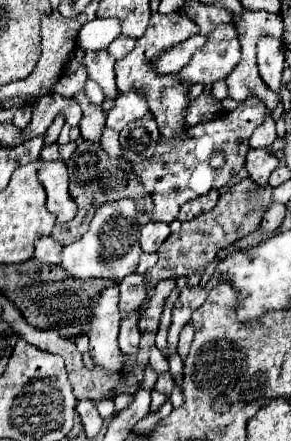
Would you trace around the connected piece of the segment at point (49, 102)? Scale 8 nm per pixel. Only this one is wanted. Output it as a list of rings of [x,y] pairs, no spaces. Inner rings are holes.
[[[42,95],[38,103],[34,105],[34,115],[32,121],[28,123],[26,131],[22,133],[24,141],[30,141],[34,137],[40,137],[46,133],[50,123],[56,119],[56,115],[64,115],[64,121],[74,127],[80,125],[82,111],[78,109],[78,103],[74,99],[62,97],[62,95]]]

